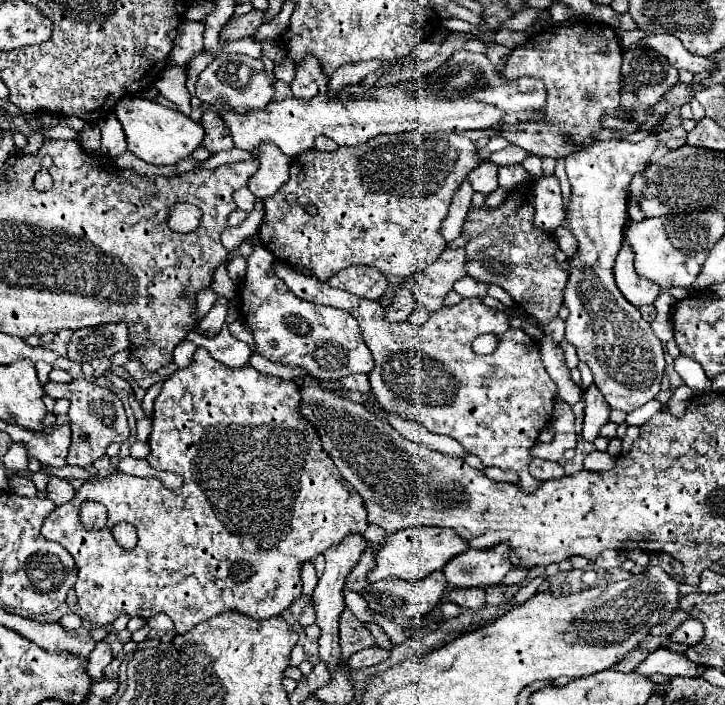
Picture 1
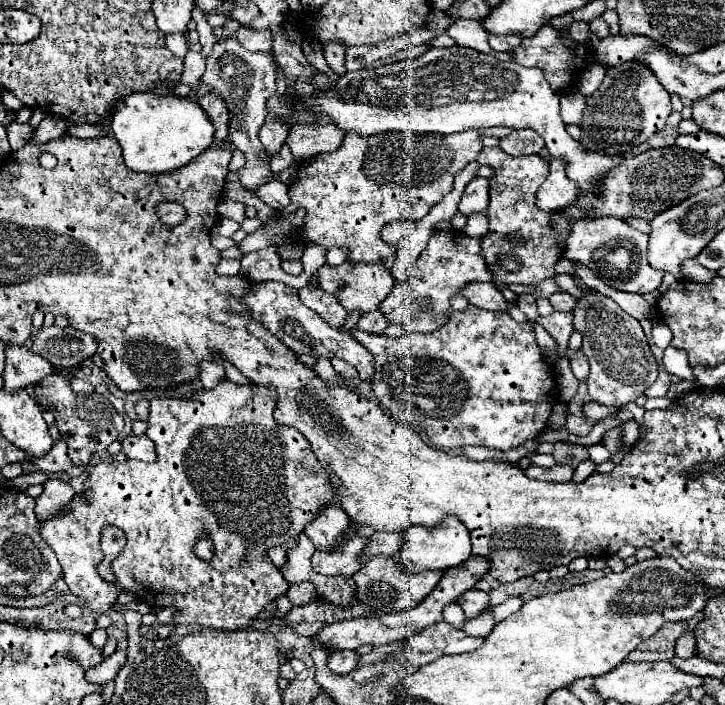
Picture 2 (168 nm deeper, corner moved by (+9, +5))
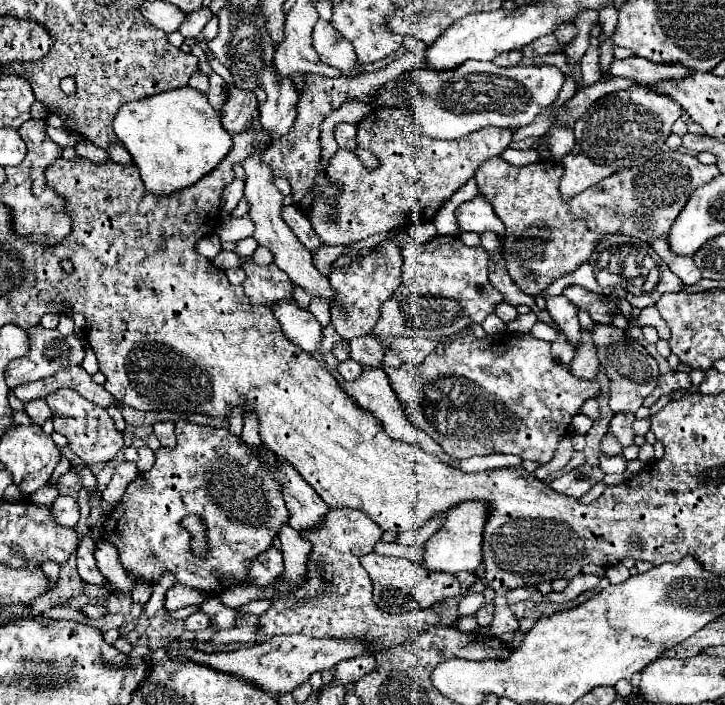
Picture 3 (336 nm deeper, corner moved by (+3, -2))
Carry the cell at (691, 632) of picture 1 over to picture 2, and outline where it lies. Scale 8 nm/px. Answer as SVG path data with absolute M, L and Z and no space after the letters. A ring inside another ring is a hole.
M685 633L675 641L675 655L685 657L685 659L695 655L695 637L693 637L693 633Z

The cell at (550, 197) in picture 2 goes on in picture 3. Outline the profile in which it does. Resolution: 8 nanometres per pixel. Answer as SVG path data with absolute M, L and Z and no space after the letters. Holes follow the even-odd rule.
M645 86L607 94L591 104L591 108L575 122L575 148L561 160L565 174L561 180L563 198L571 198L605 176L631 166L637 158L655 154L671 134L671 126L683 114L681 106L663 94L649 92Z

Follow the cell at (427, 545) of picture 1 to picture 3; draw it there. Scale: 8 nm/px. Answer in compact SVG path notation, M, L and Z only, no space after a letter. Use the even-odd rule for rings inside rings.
M461 502L453 506L447 512L447 520L443 528L427 540L427 552L425 552L425 568L435 570L435 572L475 572L477 566L483 562L481 558L481 544L483 544L483 528L489 516L489 504L483 502Z

